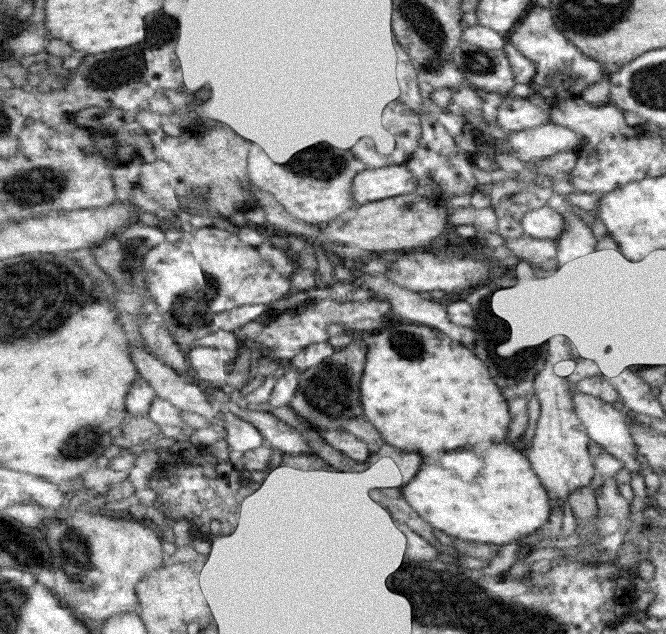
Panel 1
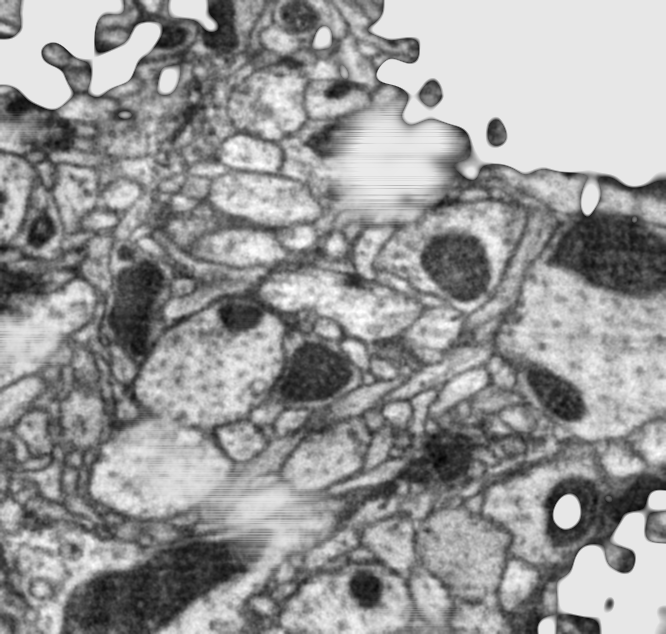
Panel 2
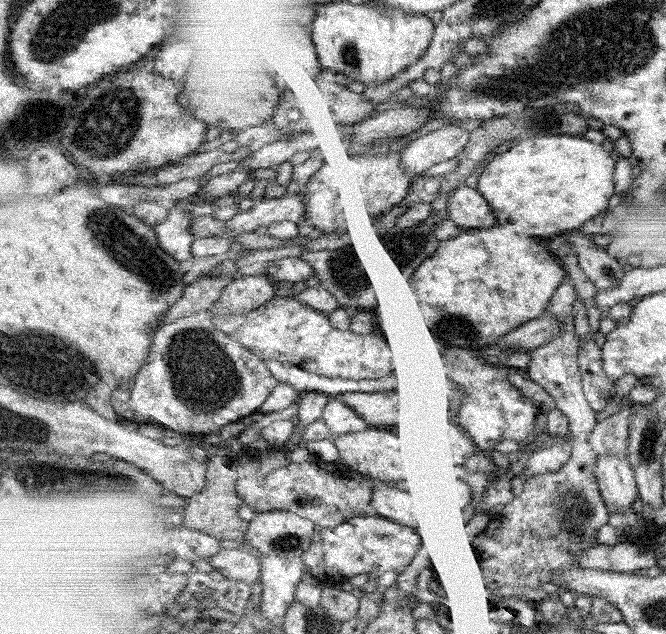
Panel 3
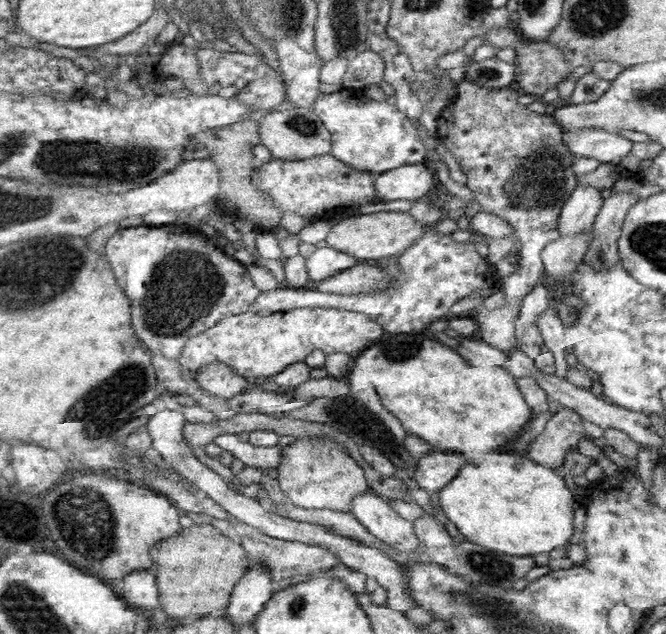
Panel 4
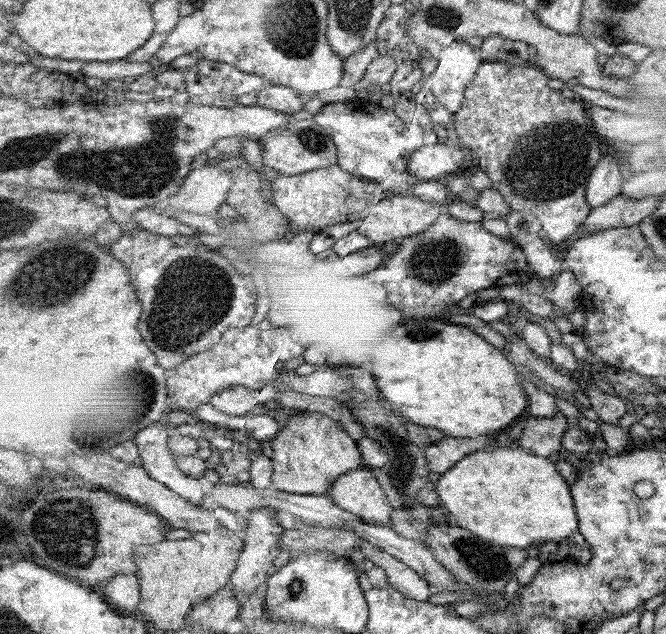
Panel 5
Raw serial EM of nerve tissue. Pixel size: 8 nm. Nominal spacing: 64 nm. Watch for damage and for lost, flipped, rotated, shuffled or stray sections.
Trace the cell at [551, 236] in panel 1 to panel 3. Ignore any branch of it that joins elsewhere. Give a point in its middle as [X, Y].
[550, 459]

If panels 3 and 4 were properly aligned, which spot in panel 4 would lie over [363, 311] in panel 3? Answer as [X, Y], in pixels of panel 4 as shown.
[335, 372]

